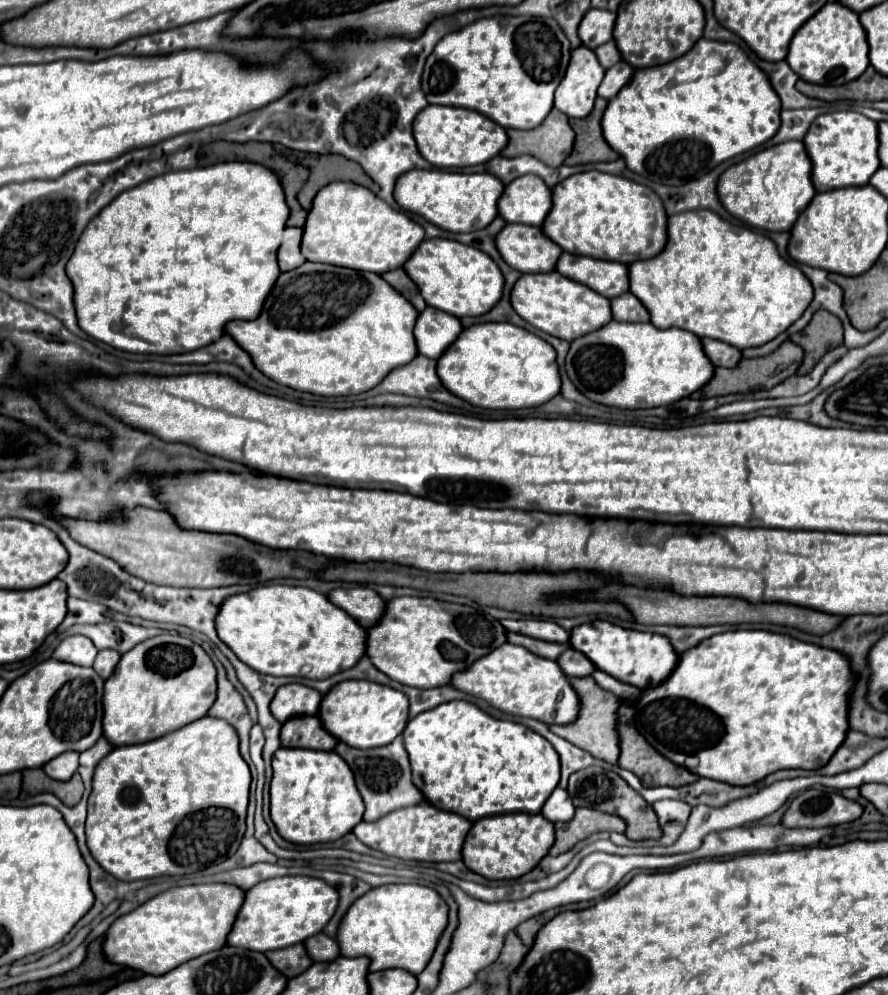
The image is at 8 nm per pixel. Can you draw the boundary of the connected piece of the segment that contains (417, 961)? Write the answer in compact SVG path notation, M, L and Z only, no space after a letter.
M390 884L368 890L352 902L338 926L340 956L370 958L370 972L402 968L410 974L422 972L434 952L438 932L446 926L448 906L432 888L420 884Z

